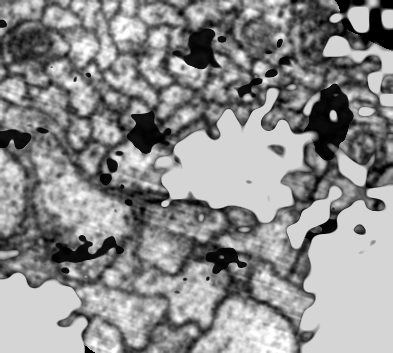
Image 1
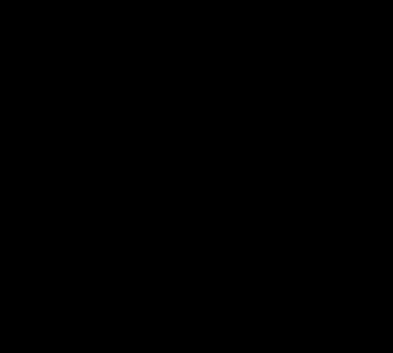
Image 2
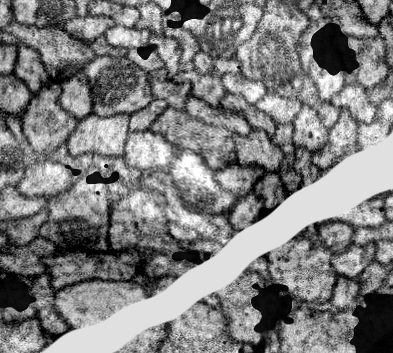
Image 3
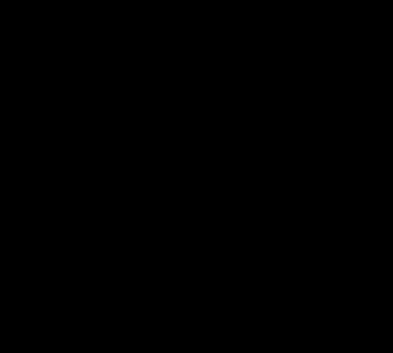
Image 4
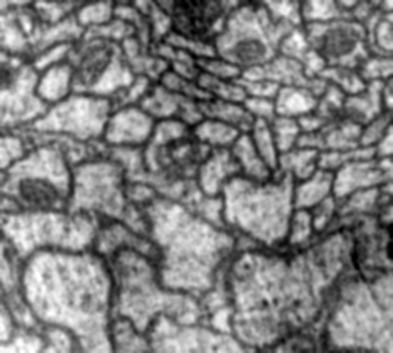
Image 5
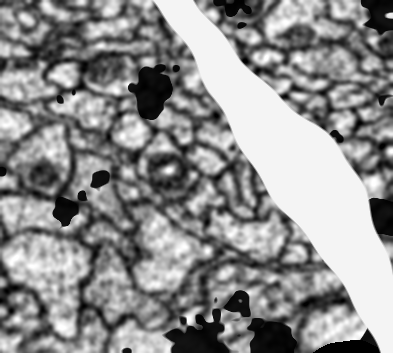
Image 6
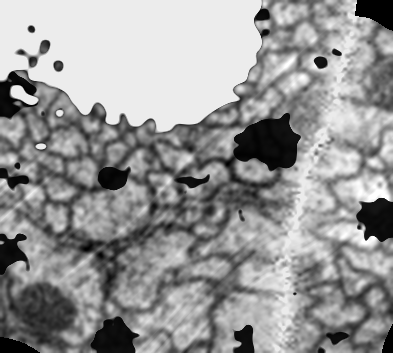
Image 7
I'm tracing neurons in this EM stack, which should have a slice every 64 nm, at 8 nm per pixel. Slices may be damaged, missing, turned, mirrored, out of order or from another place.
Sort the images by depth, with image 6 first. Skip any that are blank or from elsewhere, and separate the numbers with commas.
6, 5, 1, 3, 7

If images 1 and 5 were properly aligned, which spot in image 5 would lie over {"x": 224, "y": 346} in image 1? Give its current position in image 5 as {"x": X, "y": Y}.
{"x": 91, "y": 324}

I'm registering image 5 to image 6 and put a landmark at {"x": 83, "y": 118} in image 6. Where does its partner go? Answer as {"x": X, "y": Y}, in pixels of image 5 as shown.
{"x": 73, "y": 131}

